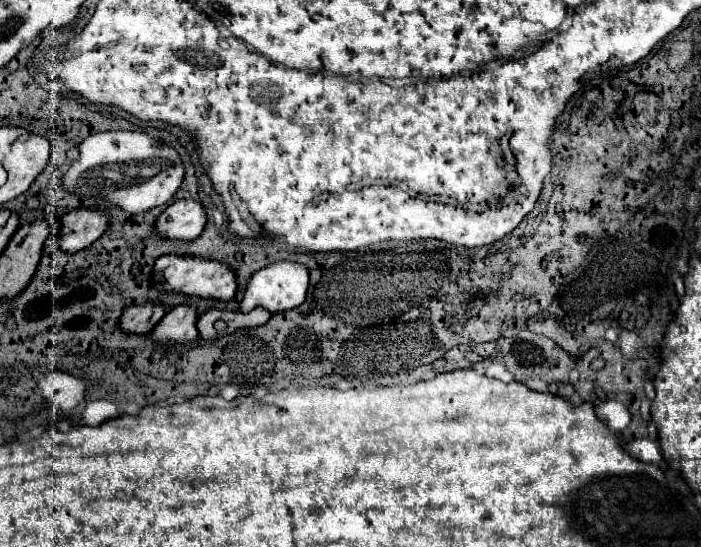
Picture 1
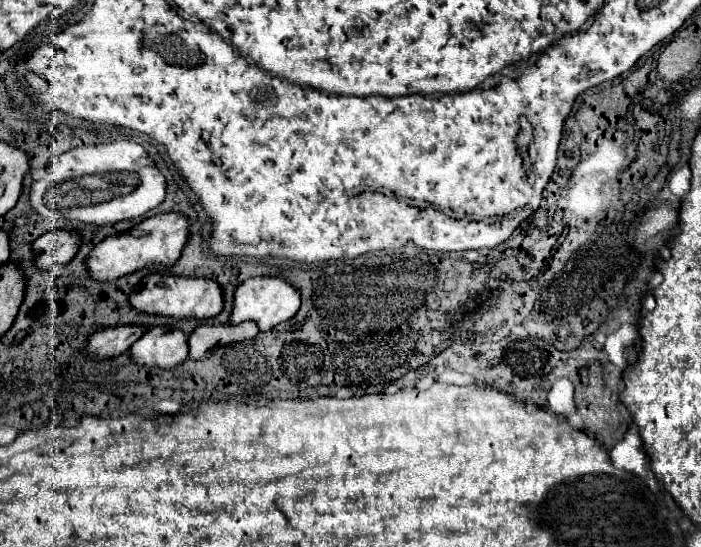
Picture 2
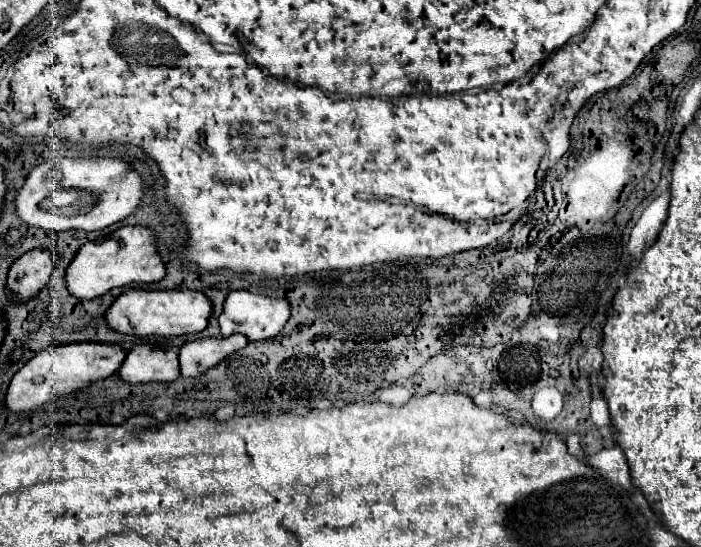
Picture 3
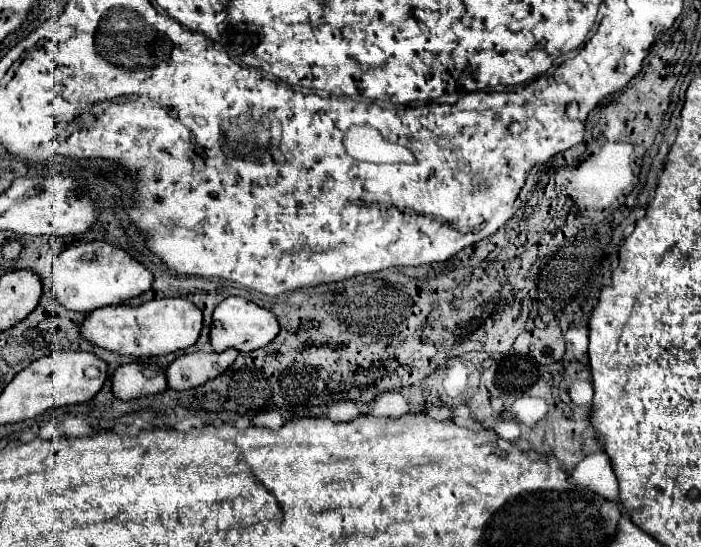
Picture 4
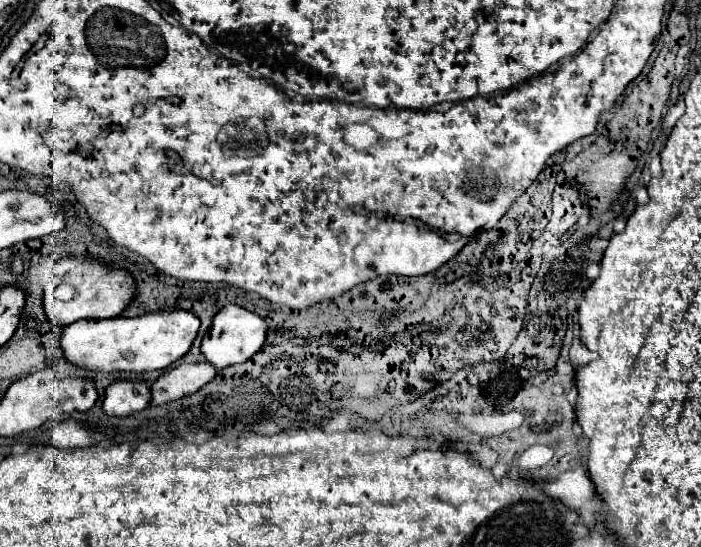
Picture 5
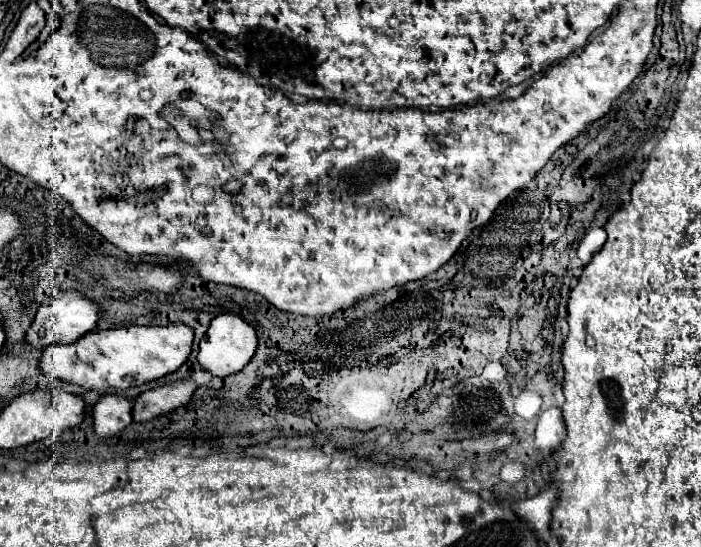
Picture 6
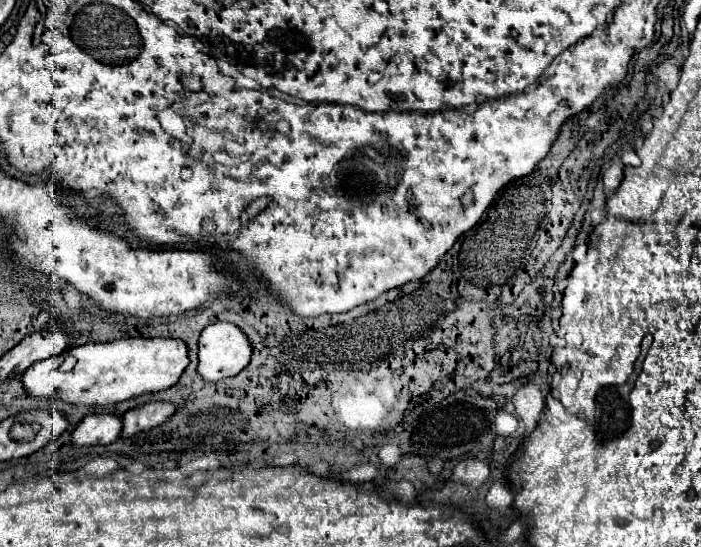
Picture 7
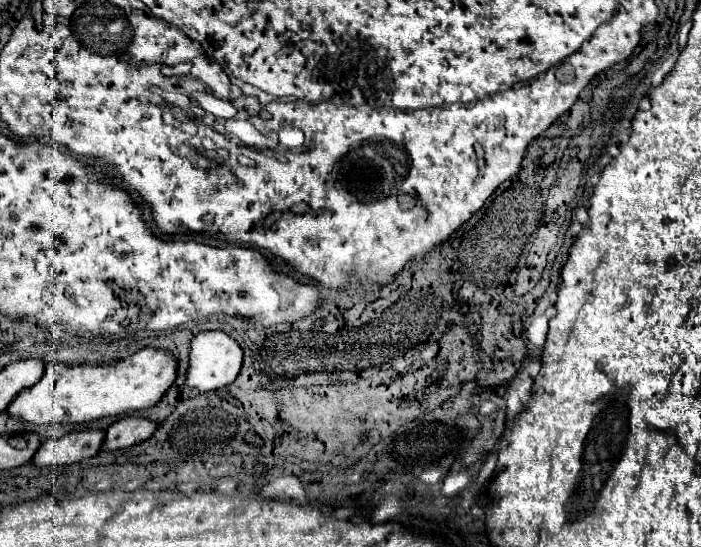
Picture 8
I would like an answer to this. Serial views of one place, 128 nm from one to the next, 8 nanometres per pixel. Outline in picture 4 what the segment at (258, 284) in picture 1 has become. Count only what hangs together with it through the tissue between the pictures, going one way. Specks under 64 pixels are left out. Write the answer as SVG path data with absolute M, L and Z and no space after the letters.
M230 296L222 304L218 304L218 308L214 310L210 344L212 344L214 352L224 352L228 348L234 348L238 352L252 352L252 350L258 350L258 348L264 348L266 344L270 344L278 332L280 332L280 326L272 312L268 312L240 296Z

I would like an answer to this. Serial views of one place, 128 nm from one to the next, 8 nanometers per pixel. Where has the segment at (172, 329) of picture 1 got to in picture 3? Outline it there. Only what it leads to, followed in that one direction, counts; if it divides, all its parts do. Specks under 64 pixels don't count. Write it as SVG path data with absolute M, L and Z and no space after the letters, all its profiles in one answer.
M140 344L130 350L118 370L118 376L132 386L148 382L172 382L180 376L178 354L172 348Z

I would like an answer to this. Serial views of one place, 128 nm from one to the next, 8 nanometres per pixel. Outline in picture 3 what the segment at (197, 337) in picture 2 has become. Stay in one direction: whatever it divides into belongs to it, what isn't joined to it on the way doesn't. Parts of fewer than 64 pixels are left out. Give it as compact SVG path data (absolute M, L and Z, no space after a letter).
M230 336L230 338L204 338L186 342L180 348L178 360L180 360L180 376L200 376L212 366L216 366L220 360L224 360L228 354L242 350L248 344L244 336Z

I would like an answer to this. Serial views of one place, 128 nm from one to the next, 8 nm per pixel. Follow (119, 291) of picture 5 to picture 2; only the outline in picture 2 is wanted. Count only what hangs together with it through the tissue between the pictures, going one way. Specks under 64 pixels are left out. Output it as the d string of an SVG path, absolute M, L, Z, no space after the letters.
M170 212L170 214L158 214L152 218L146 218L134 228L116 236L108 236L102 242L98 242L86 256L86 270L94 280L114 282L150 264L162 264L166 268L172 268L180 258L180 252L186 244L186 236L188 236L188 220L180 214Z

